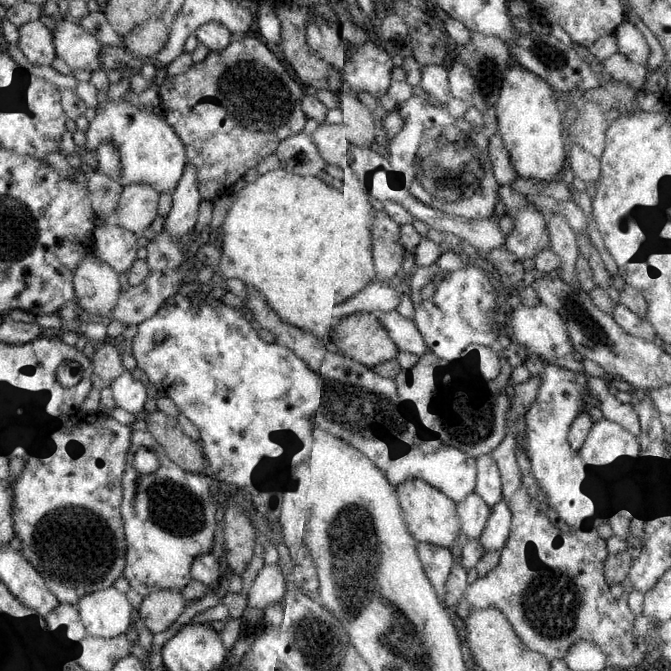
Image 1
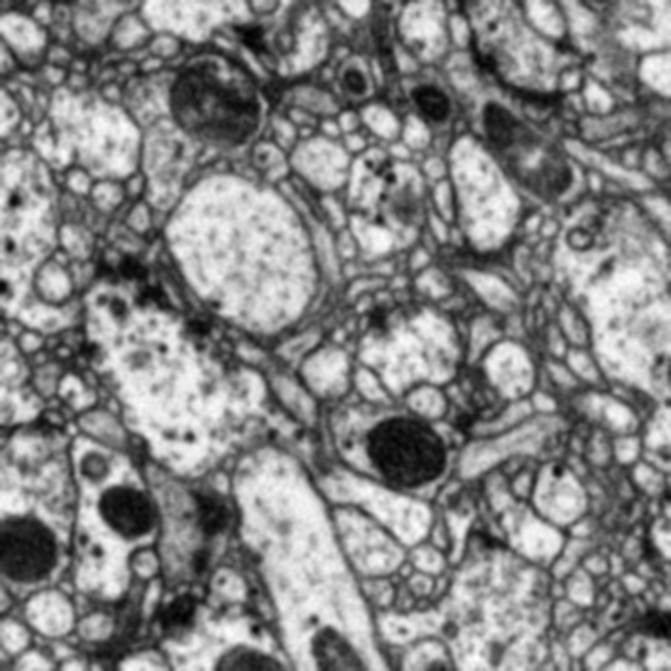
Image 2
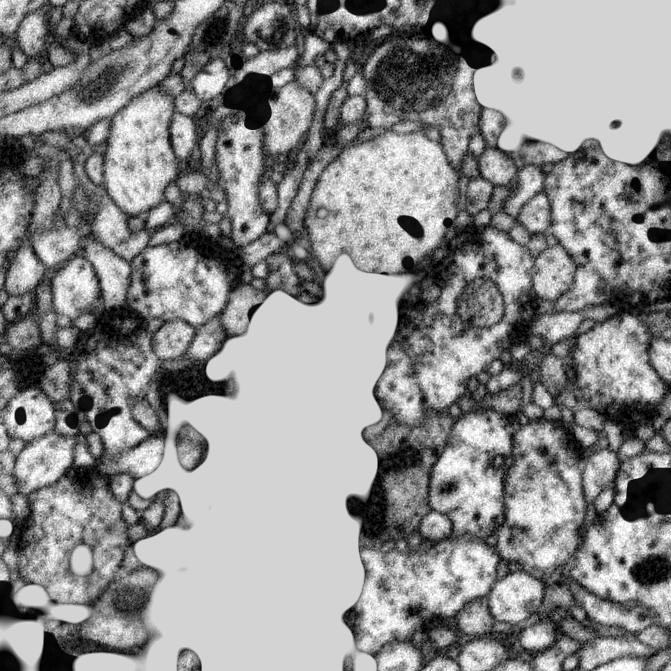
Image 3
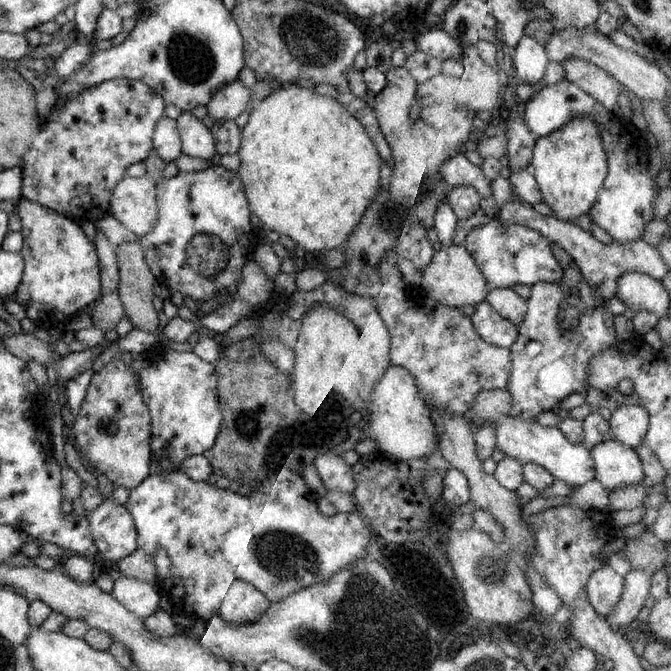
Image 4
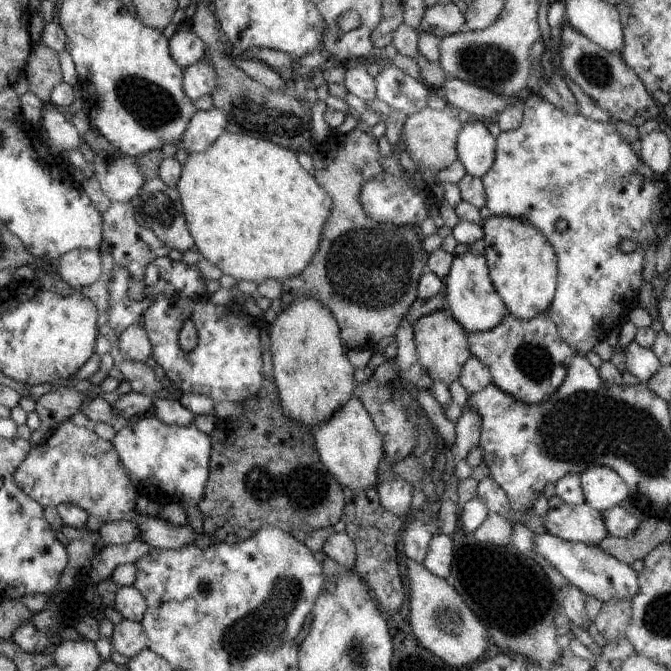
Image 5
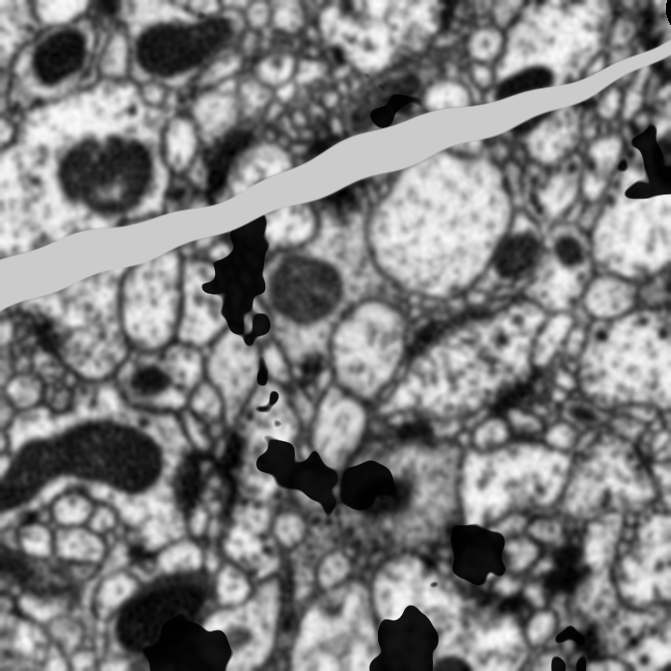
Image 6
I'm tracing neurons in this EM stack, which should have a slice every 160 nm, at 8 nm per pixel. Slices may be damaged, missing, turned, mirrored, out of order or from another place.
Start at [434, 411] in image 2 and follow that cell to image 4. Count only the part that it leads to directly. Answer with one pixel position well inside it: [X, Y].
[508, 304]

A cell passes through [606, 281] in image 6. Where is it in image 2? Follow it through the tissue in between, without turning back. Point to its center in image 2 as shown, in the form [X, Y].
[53, 282]

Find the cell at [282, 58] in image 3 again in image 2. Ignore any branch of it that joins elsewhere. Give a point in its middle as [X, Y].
[380, 118]

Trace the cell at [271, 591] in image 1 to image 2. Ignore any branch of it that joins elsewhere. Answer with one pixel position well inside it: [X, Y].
[225, 582]

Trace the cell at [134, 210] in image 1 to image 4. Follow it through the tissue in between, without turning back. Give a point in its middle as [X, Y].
[228, 104]

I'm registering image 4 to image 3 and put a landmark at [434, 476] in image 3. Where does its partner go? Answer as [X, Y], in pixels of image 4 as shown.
[213, 427]

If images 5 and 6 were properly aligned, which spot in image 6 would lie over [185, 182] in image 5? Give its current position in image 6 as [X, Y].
[496, 210]

